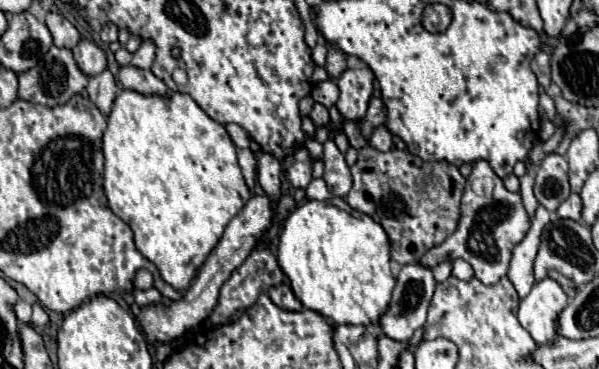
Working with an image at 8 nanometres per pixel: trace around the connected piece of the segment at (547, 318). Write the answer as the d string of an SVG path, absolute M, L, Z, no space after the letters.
M544 278L532 286L532 292L520 302L518 322L536 344L552 344L558 334L558 314L568 298L558 282Z

